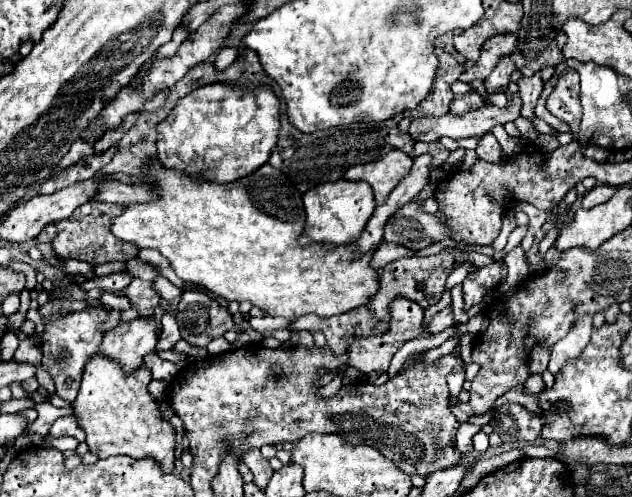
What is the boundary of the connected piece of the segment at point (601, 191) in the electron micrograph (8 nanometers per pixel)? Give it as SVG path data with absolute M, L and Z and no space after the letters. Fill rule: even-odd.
M596 185L592 191L588 191L588 193L582 197L580 205L582 205L584 209L592 209L592 207L596 207L596 205L600 205L600 203L606 203L606 201L614 195L614 191L616 191L616 187L612 187L612 185Z

